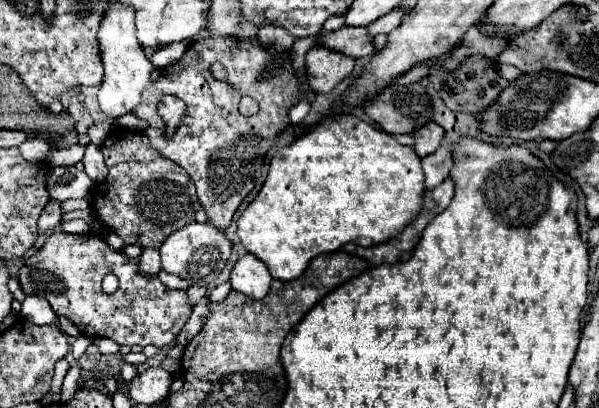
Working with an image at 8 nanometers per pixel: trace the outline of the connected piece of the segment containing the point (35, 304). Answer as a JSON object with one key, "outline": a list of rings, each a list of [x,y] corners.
{"outline":[[[26,296],[26,300],[22,302],[20,314],[24,320],[30,320],[32,324],[38,324],[38,326],[54,324],[58,318],[56,312],[50,308],[50,304],[42,296]]]}

